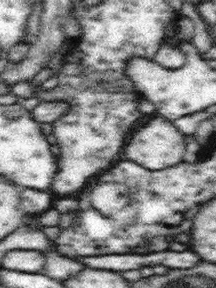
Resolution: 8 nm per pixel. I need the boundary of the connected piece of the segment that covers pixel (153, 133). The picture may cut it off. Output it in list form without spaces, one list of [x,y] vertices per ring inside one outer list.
[[[161,117],[151,119],[125,147],[125,159],[143,165],[149,171],[171,169],[173,165],[183,163],[187,149],[185,137],[173,122]]]

